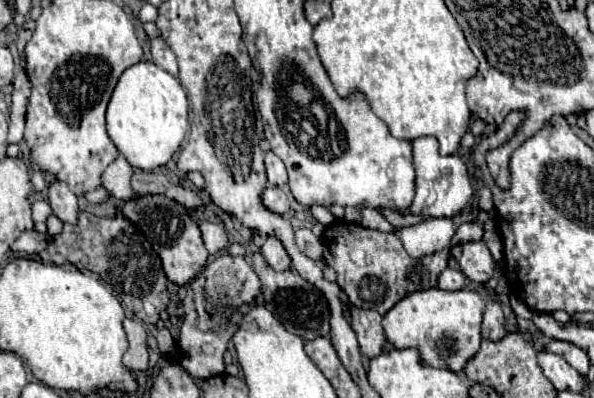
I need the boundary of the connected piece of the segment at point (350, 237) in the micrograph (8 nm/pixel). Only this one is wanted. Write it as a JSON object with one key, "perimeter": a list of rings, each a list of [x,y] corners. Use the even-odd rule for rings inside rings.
{"perimeter":[[[349,221],[331,223],[323,233],[323,245],[323,259],[337,271],[337,285],[347,293],[349,303],[359,309],[375,309],[377,313],[387,313],[413,291],[435,287],[437,275],[447,267],[449,259],[449,249],[413,259],[395,233],[365,229]]]}

